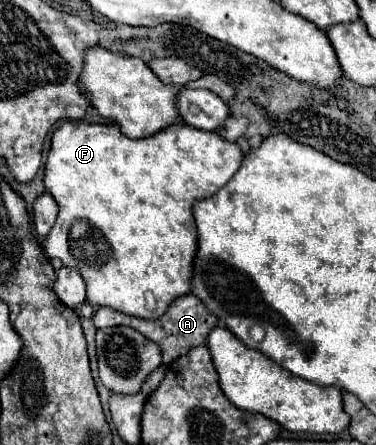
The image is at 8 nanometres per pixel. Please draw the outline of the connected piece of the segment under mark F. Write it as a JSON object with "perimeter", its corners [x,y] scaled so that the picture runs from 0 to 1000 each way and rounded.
{"perimeter":[[[178,272],[141,299],[136,335],[130,335],[125,366],[120,366],[120,402],[114,402],[120,425],[136,434],[136,443],[157,461],[157,488],[114,542],[120,578],[162,582],[168,596],[194,600],[215,613],[215,622],[231,636],[231,676],[242,685],[263,685],[263,690],[285,685],[332,708],[354,708],[354,712],[375,712],[375,717],[423,717],[471,667],[508,658],[513,582],[524,569],[524,506],[513,492],[513,456],[572,438],[630,389],[641,362],[646,362],[646,344],[630,321],[614,321],[577,299],[529,294],[492,276],[455,281],[455,285],[434,290],[434,299],[418,299],[418,303],[402,303],[386,312],[343,312],[316,294],[316,281],[242,281],[226,272]]]}

